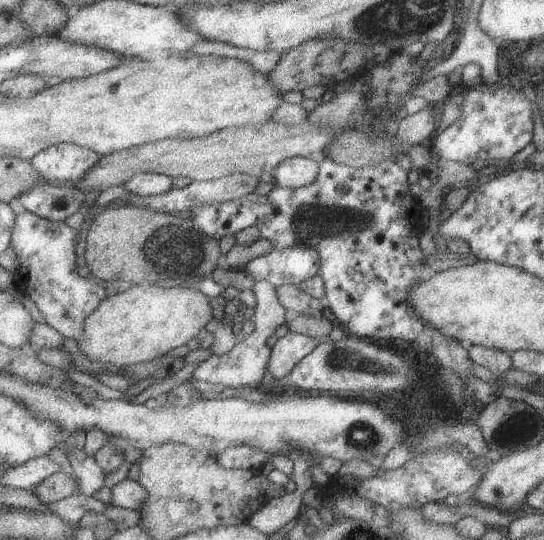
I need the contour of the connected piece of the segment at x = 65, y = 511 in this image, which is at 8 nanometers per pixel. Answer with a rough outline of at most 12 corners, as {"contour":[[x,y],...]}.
{"contour":[[83,493],[48,503],[54,514],[76,524],[107,505]]}

